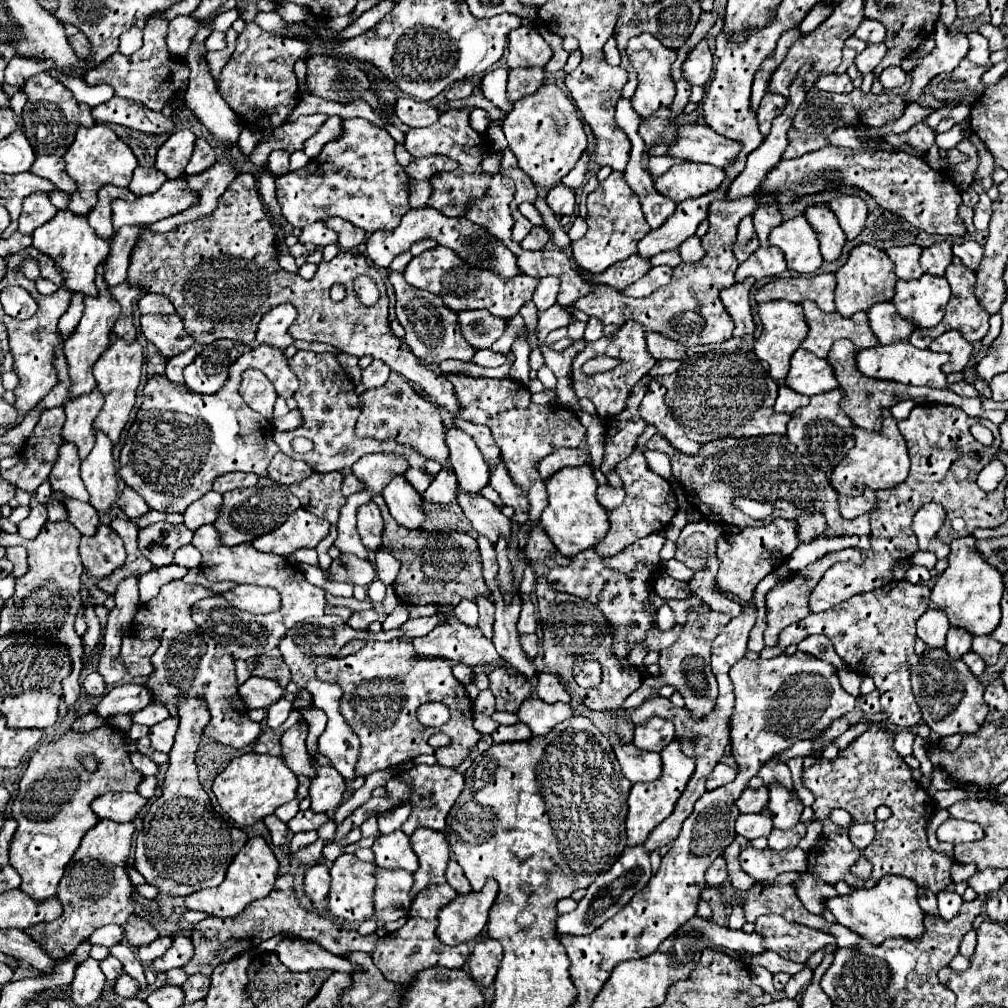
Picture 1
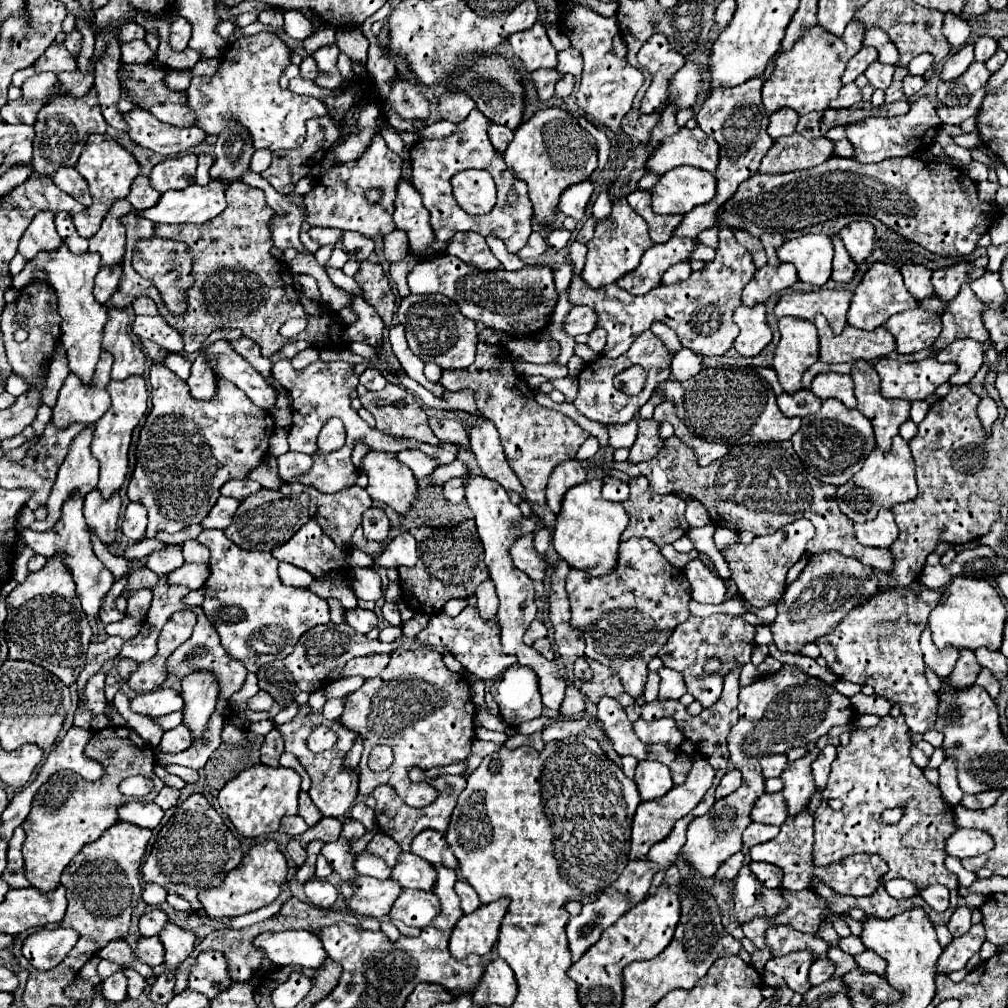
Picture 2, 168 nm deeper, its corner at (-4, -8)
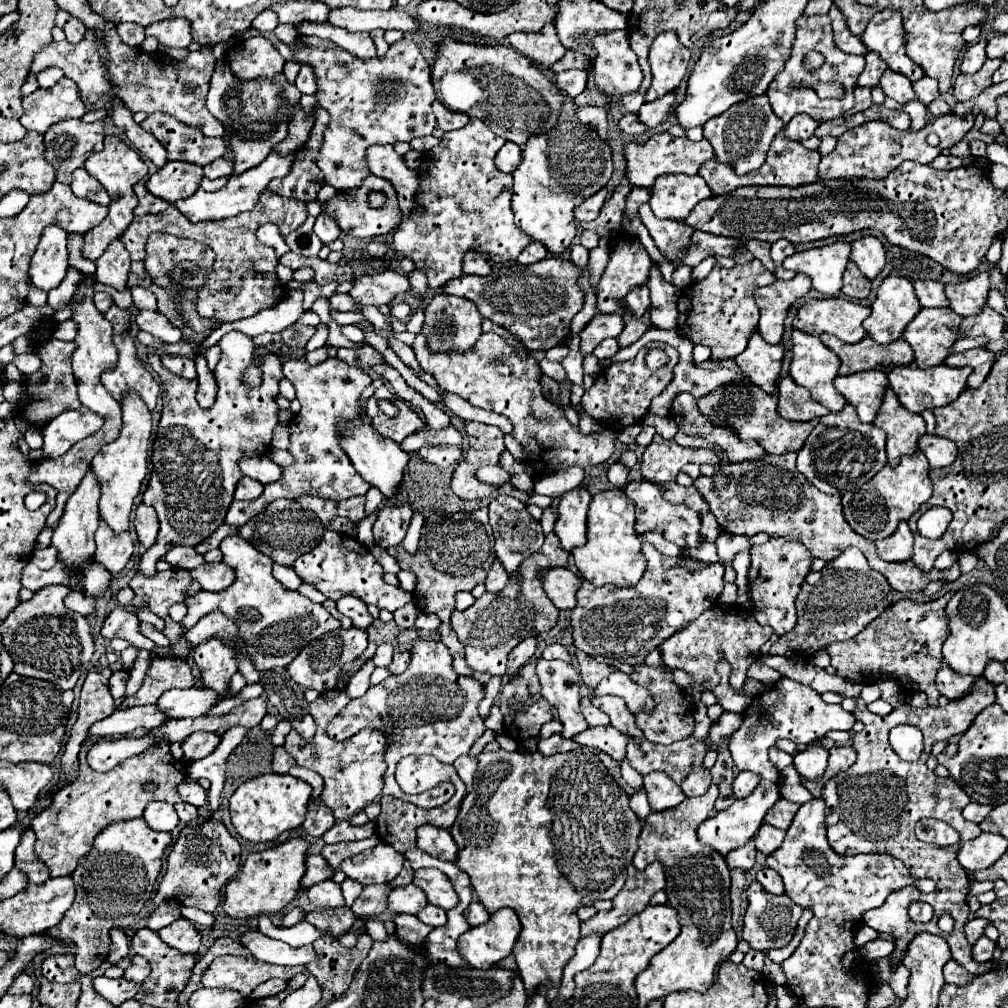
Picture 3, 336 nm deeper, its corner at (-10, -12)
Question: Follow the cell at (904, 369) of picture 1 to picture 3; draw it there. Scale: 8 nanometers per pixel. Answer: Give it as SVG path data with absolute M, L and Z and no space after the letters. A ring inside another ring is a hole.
M899 365L899 367L893 367L889 373L889 387L895 391L901 405L905 405L913 413L923 413L925 409L945 407L951 401L955 401L961 395L961 391L967 389L969 375L971 375L969 367L953 369L947 365L939 365L933 369L921 369L917 365Z

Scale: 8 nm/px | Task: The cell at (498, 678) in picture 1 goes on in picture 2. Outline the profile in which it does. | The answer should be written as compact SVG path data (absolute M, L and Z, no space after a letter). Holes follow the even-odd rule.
M519 663L503 671L491 685L491 695L499 705L501 719L509 727L541 717L541 693L535 673Z

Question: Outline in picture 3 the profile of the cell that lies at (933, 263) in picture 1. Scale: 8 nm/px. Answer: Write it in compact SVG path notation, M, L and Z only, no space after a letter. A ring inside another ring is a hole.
M979 273L969 281L963 281L957 285L947 285L945 293L951 303L951 309L955 313L959 313L961 317L979 315L983 311L983 307L987 305L989 277L987 277L987 273Z

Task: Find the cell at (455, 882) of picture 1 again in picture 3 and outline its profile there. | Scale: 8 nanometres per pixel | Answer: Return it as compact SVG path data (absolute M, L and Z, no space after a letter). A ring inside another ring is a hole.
M473 901L467 909L465 909L465 919L471 927L477 927L477 925L483 925L487 919L489 919L489 913L483 909L483 905L479 901Z

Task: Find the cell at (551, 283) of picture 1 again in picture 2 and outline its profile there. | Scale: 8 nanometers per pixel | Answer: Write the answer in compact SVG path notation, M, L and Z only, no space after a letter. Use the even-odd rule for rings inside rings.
M563 263L559 269L555 269L553 275L555 275L555 291L561 295L571 281L571 267L567 263Z

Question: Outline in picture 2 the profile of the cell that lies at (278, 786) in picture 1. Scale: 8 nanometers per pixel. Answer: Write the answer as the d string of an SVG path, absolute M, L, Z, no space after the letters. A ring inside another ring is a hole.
M253 765L231 779L219 791L219 807L231 819L237 833L243 837L259 837L265 833L273 833L279 829L279 821L283 815L297 813L297 795L299 795L301 777L293 769L285 767L269 767L269 765Z

